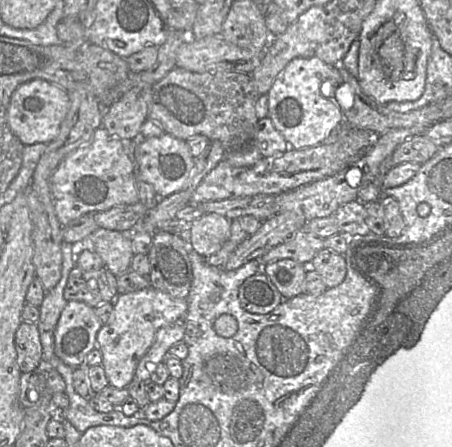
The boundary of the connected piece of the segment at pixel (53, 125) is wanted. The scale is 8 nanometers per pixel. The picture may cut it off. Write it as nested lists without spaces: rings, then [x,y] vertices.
[[[34,79],[19,85],[12,93],[7,109],[8,125],[23,145],[48,144],[58,136],[69,107],[70,99],[65,89],[46,80]]]

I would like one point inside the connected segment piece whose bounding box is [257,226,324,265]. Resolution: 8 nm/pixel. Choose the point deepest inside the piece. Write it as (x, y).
(303, 245)

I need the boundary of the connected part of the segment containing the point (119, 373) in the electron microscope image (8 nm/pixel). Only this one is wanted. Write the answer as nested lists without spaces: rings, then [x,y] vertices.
[[[151,286],[118,295],[108,322],[97,333],[96,347],[102,353],[102,366],[110,386],[127,388],[135,376],[137,365],[154,343],[157,332],[178,320],[187,312],[187,301],[175,298]]]

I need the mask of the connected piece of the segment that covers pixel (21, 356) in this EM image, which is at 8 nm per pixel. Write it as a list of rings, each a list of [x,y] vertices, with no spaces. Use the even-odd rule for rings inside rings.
[[[21,322],[15,333],[15,348],[22,373],[37,369],[42,359],[42,344],[36,323]]]

